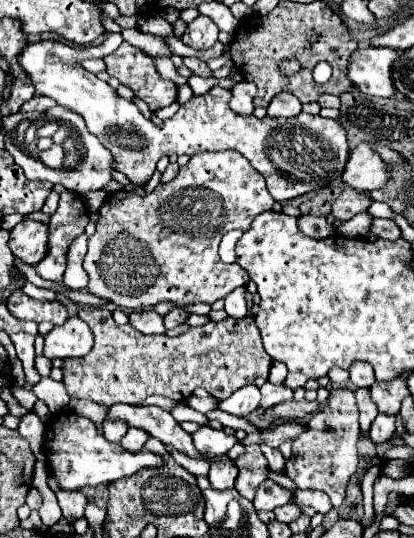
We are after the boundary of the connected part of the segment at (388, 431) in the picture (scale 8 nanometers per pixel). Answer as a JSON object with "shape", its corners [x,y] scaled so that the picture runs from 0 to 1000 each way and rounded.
{"shape":[[[913,770],[894,796],[894,818],[903,825],[928,825],[957,810],[957,773]]]}

